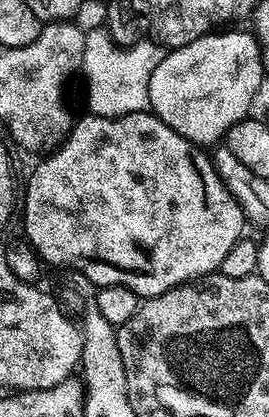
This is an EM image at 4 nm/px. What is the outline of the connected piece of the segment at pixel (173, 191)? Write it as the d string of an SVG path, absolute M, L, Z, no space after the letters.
M149 110L137 111L136 113L128 113L127 115L118 115L116 118L104 117L103 115L92 115L89 113L83 114L82 120L75 122L70 128L69 135L58 144L57 147L53 148L45 157L34 167L34 172L30 175L30 180L26 183L26 200L21 200L20 203L20 215L22 211L22 223L26 226L24 231L24 238L34 246L34 251L38 254L39 259L42 260L43 264L49 265L50 263L54 267L71 267L74 273L77 273L85 282L94 284L95 288L107 287L108 285L124 285L128 289L132 289L138 294L139 297L149 297L152 295L159 295L164 293L168 289L178 287L181 283L189 283L195 279L200 279L204 275L213 275L218 271L220 261L224 261L224 256L228 254L228 249L232 249L232 245L236 245L238 239L243 238L244 232L242 231L245 227L248 227L248 220L245 213L242 211L241 204L238 203L238 199L229 192L229 189L222 183L221 177L217 174L214 169L213 158L209 154L202 152L205 151L197 143L189 143L184 136L180 133L176 133L176 129L172 129L168 125L164 125L164 121L160 121L158 116L151 113Z

